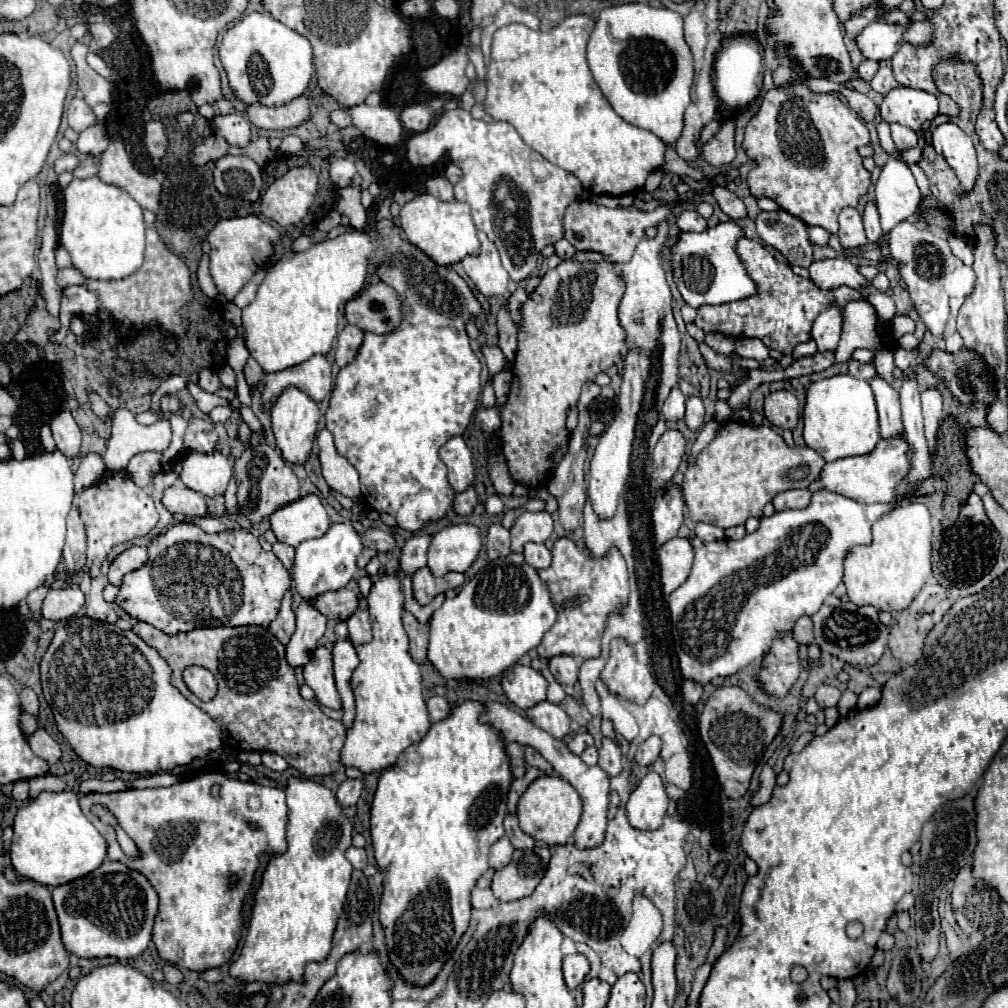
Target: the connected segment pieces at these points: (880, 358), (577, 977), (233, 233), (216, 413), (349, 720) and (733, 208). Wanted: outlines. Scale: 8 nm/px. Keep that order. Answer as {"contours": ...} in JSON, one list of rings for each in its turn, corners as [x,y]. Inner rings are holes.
{"contours":[[[[889,350],[875,352],[873,364],[875,364],[877,376],[881,376],[881,378],[887,380],[889,384],[893,384],[893,368],[895,368],[895,364],[893,364],[893,352],[889,352]]],[[[573,954],[563,958],[563,976],[569,990],[575,990],[585,982],[585,976],[589,972],[589,960],[583,954]]],[[[241,216],[241,218],[227,218],[217,222],[217,226],[209,232],[211,244],[211,276],[217,284],[217,290],[227,298],[233,300],[235,294],[253,278],[255,270],[263,266],[275,252],[275,244],[279,242],[281,234],[269,222],[263,222],[259,216]]],[[[217,406],[217,408],[213,408],[209,412],[209,418],[213,422],[227,422],[231,418],[231,414],[233,414],[233,410],[229,406]]],[[[337,640],[333,646],[333,664],[335,664],[335,682],[343,700],[343,726],[349,730],[355,718],[355,700],[351,690],[351,674],[359,664],[357,652],[349,640]]],[[[715,186],[713,196],[715,196],[715,200],[719,202],[721,210],[723,210],[729,218],[737,220],[737,218],[745,218],[745,216],[747,216],[745,204],[743,204],[735,194],[731,194],[725,186]]]]}

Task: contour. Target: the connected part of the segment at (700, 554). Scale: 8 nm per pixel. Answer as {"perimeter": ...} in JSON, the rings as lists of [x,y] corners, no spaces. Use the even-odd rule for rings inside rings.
{"perimeter":[[[905,376],[903,378],[903,388],[901,388],[901,408],[903,408],[903,424],[905,424],[905,440],[909,444],[909,458],[911,458],[911,470],[907,472],[905,480],[901,480],[901,484],[897,484],[897,496],[895,500],[891,500],[889,504],[859,504],[851,498],[845,498],[841,494],[835,494],[835,492],[829,492],[829,490],[819,490],[813,494],[813,500],[807,508],[803,510],[783,510],[783,512],[777,512],[769,518],[761,518],[761,526],[753,532],[753,534],[747,534],[743,540],[715,540],[715,542],[707,542],[705,546],[697,548],[695,550],[695,562],[693,562],[693,568],[691,568],[691,574],[689,578],[677,588],[673,590],[669,596],[667,596],[667,604],[669,604],[669,612],[671,612],[671,624],[673,624],[673,644],[675,644],[675,652],[679,656],[679,666],[681,666],[681,672],[685,678],[691,678],[691,680],[697,680],[701,684],[709,684],[715,676],[731,676],[735,672],[739,672],[741,668],[745,668],[747,664],[751,664],[753,660],[761,658],[773,644],[773,640],[781,634],[787,634],[793,630],[793,624],[797,622],[797,618],[801,616],[811,616],[815,614],[823,600],[837,588],[837,584],[841,582],[843,578],[843,562],[845,562],[845,556],[849,554],[849,550],[853,546],[859,546],[859,544],[871,544],[871,526],[887,512],[891,512],[893,508],[899,508],[905,500],[911,500],[911,492],[921,484],[921,480],[927,480],[929,476],[933,476],[933,464],[931,464],[931,454],[929,454],[929,446],[927,446],[927,440],[925,440],[925,434],[923,434],[923,414],[921,414],[921,398],[919,398],[919,388],[917,388],[917,380],[913,376]]]}

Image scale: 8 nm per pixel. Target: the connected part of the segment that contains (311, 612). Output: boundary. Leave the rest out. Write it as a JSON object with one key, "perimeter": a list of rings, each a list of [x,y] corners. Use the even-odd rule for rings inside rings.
{"perimeter":[[[301,600],[295,610],[297,616],[297,630],[287,644],[287,662],[295,666],[305,666],[311,658],[309,652],[317,648],[317,640],[323,636],[327,626],[327,616],[313,608],[313,600]]]}

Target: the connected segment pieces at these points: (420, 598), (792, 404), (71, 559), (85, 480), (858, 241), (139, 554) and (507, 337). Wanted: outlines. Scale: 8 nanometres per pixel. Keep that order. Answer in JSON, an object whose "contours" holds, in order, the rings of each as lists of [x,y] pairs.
{"contours":[[[[425,566],[415,572],[413,576],[413,594],[419,604],[431,604],[433,598],[445,590],[455,590],[465,582],[461,572],[447,572],[443,576],[433,576],[431,570]]],[[[787,390],[771,392],[765,398],[765,418],[781,428],[793,430],[799,420],[799,402],[797,398]]],[[[71,506],[67,516],[67,542],[63,548],[63,556],[57,568],[57,578],[63,574],[77,574],[85,566],[85,524],[77,512],[77,506]]],[[[87,454],[81,458],[77,472],[75,472],[75,492],[81,492],[85,488],[89,488],[89,484],[95,484],[99,480],[99,476],[103,474],[105,464],[103,458],[97,454]]],[[[843,208],[839,216],[839,240],[843,248],[859,248],[869,240],[863,230],[863,220],[857,208]]],[[[131,546],[125,552],[121,552],[109,566],[109,582],[113,586],[121,584],[121,578],[127,572],[133,572],[141,568],[147,562],[147,548],[145,546]]],[[[505,306],[501,308],[501,312],[497,316],[497,326],[499,326],[499,348],[503,350],[505,358],[509,362],[513,362],[515,354],[517,354],[517,328],[511,322],[509,312],[507,312]]]]}

